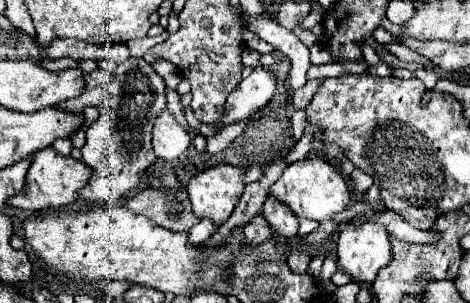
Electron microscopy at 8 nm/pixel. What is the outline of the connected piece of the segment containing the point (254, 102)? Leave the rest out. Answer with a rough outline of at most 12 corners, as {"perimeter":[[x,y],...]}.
{"perimeter":[[256,67],[228,95],[216,125],[200,123],[210,139],[254,115],[276,91],[276,77]]}

